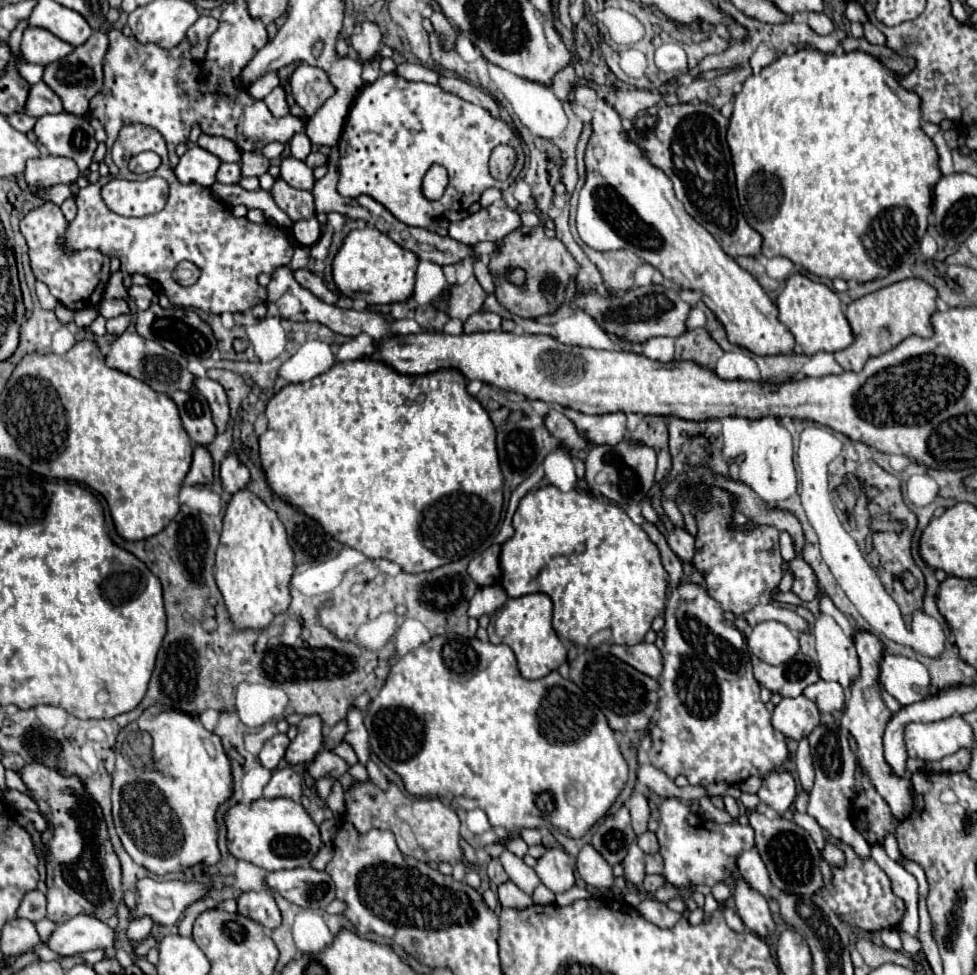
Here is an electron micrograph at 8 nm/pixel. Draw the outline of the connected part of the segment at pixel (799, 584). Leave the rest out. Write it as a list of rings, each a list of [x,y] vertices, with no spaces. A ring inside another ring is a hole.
[[[800,557],[796,563],[788,563],[794,576],[792,592],[801,600],[809,602],[818,595],[817,579],[812,568]]]

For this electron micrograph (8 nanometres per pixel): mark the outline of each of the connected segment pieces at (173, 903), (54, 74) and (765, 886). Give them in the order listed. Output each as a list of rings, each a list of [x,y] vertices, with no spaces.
[[[141,879],[137,883],[137,907],[135,907],[135,915],[137,917],[151,917],[157,925],[175,925],[179,921],[179,917],[183,915],[183,911],[203,899],[207,895],[207,887],[201,883],[185,883],[185,881],[155,881],[155,879]]]
[[[95,31],[89,37],[89,41],[75,47],[71,55],[67,55],[65,59],[59,59],[55,63],[49,63],[45,67],[43,81],[59,95],[67,113],[85,115],[89,99],[95,97],[101,91],[101,85],[103,85],[103,57],[107,53],[107,45],[109,45],[107,35],[103,31]]]
[[[753,847],[751,851],[745,851],[741,853],[741,857],[737,859],[737,867],[739,867],[739,875],[757,891],[761,893],[767,901],[773,901],[775,899],[775,891],[773,891],[773,885],[769,881],[769,875],[767,875],[767,869],[757,853],[757,849]]]

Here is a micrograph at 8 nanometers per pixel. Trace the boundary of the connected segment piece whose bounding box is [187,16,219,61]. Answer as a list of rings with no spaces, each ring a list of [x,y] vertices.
[[[200,16],[197,23],[193,23],[193,27],[189,27],[187,31],[187,39],[193,43],[193,59],[201,61],[207,49],[207,37],[210,37],[219,26],[219,21],[211,16]]]

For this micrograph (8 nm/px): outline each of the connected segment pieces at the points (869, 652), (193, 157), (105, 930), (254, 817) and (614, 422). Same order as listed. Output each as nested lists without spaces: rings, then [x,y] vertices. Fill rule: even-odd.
[[[859,631],[855,635],[855,647],[857,647],[857,653],[859,653],[859,661],[861,661],[861,673],[857,677],[857,681],[851,685],[851,699],[849,699],[849,705],[843,713],[843,719],[841,719],[841,725],[853,735],[853,739],[857,741],[857,757],[859,757],[859,767],[867,771],[873,787],[879,791],[879,795],[889,803],[893,815],[903,821],[909,811],[911,811],[911,787],[909,787],[909,781],[905,777],[895,777],[891,775],[891,769],[889,765],[885,763],[883,759],[883,733],[885,733],[885,727],[889,723],[889,719],[901,709],[901,705],[885,693],[881,681],[879,681],[879,667],[881,667],[881,655],[885,653],[885,647],[883,647],[883,641],[879,637],[873,637],[871,633],[867,631]]]
[[[195,145],[185,151],[185,155],[179,159],[175,167],[175,177],[179,183],[197,183],[211,187],[215,183],[215,173],[219,169],[221,161],[207,149]]]
[[[77,915],[57,925],[47,945],[59,955],[75,955],[91,949],[105,949],[117,943],[117,933],[107,923],[91,915]]]
[[[257,799],[251,805],[237,803],[225,817],[227,847],[243,861],[249,861],[267,871],[309,867],[311,859],[321,849],[321,835],[315,821],[301,803],[291,799]]]
[[[565,409],[565,415],[575,423],[577,433],[591,445],[617,445],[627,437],[627,415],[585,415],[573,409]]]

